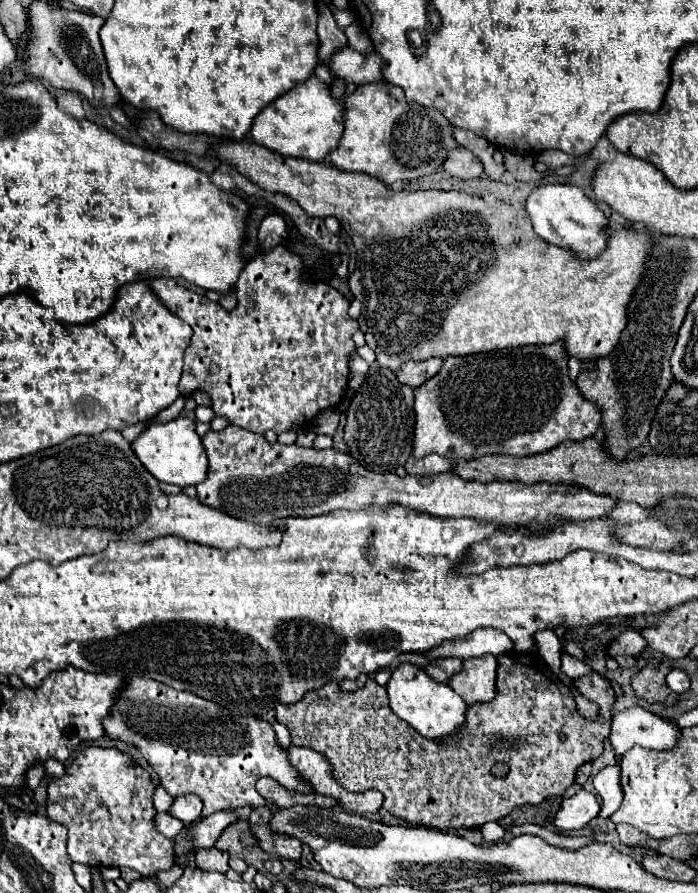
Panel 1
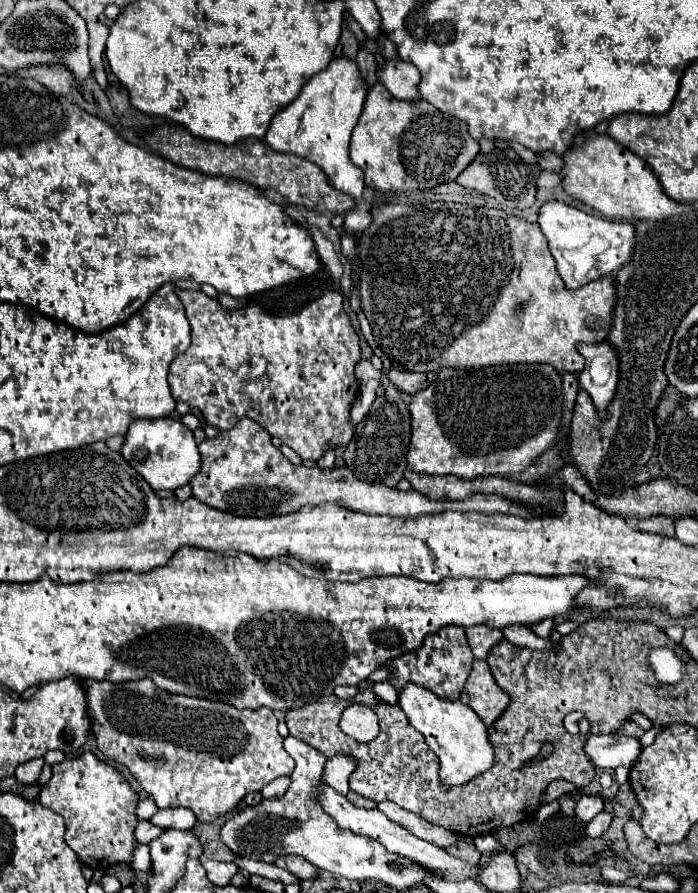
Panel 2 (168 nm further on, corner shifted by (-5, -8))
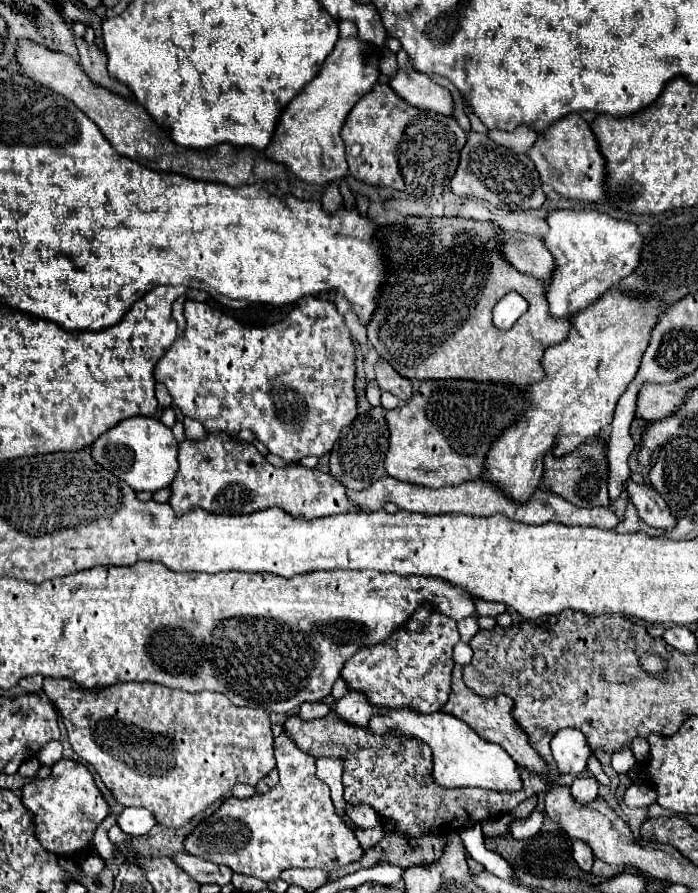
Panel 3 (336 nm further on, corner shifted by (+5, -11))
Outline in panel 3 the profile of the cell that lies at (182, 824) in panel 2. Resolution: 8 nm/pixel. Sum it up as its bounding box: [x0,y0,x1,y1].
[116,807,154,837]

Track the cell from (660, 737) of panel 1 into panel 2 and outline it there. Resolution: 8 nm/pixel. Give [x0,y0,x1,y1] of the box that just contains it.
[584,732,642,768]

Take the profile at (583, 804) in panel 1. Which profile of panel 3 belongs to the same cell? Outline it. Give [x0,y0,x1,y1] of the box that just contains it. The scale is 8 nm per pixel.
[570,777,598,805]

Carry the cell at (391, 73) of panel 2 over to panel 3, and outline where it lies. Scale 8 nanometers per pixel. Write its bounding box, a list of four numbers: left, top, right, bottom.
[390,69,454,115]

